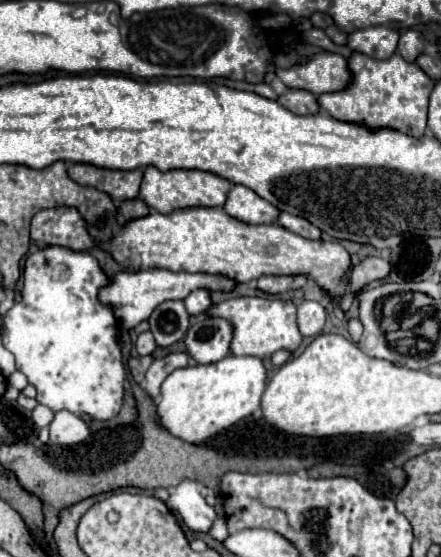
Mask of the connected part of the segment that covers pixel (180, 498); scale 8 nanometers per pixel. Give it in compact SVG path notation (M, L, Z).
M182 480L178 486L174 486L166 504L170 510L178 510L184 524L194 532L208 532L216 518L214 508L206 504L194 480Z

